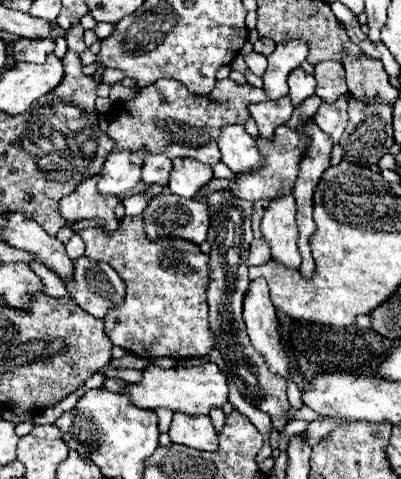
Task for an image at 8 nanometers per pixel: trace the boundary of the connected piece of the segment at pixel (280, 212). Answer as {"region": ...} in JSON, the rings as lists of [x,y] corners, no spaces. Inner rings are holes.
{"region":[[[292,192],[274,198],[262,218],[262,234],[270,244],[272,258],[288,268],[300,266],[300,252],[296,246],[298,228],[296,228],[296,202]]]}

